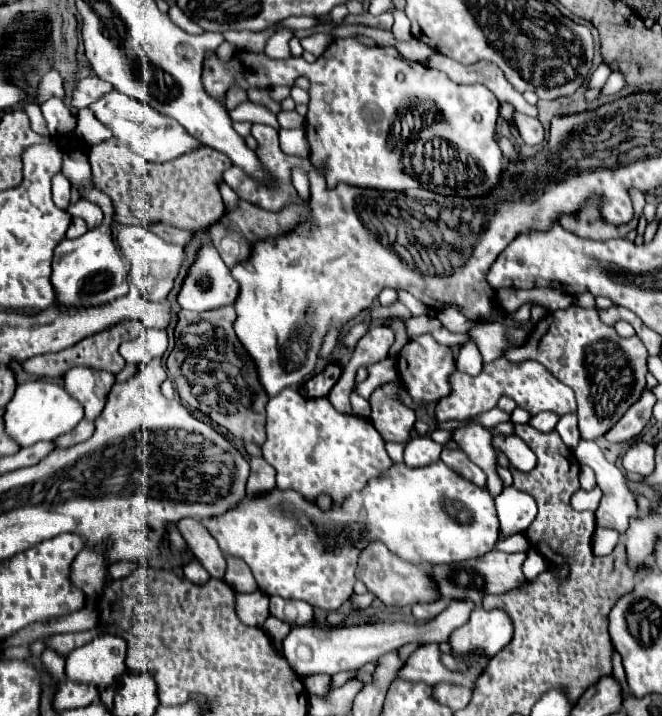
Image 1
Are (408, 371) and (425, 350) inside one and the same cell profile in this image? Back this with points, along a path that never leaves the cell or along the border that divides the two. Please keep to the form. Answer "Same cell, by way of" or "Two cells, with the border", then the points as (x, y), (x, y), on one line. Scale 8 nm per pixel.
Same cell, by way of (427, 368)

